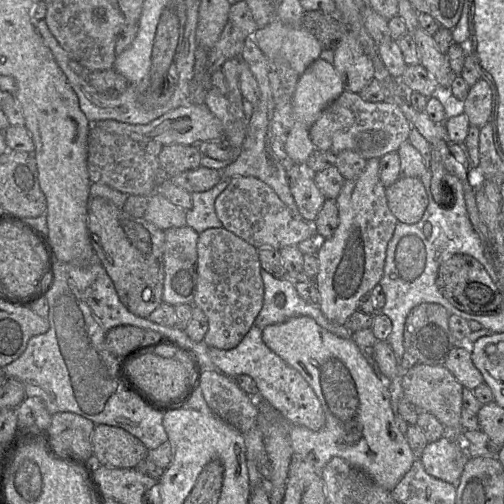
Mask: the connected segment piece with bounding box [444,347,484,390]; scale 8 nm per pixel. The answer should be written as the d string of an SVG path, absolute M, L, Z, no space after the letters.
M454 347L444 366L452 373L463 388L474 390L484 383L481 372L475 367L471 360L471 352L464 347Z

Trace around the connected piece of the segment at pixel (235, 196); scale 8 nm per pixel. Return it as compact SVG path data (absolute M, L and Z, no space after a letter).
M234 176L215 200L215 212L222 227L255 248L272 247L280 250L296 246L316 236L312 223L295 218L273 189L253 176Z

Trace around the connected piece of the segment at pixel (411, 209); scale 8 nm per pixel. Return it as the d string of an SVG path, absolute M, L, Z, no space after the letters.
M399 177L385 189L385 195L389 210L402 223L418 222L427 208L427 194L419 177Z

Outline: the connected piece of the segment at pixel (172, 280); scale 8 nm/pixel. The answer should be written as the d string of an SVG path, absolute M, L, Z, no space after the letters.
M187 225L164 230L162 302L172 306L193 302L197 287L198 236L199 234Z

